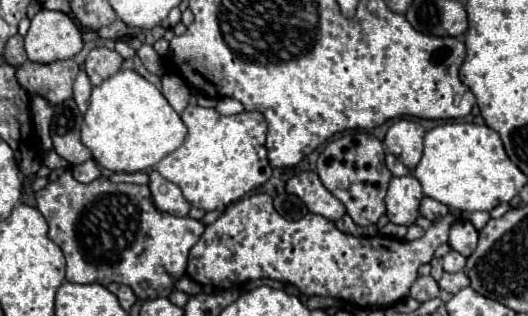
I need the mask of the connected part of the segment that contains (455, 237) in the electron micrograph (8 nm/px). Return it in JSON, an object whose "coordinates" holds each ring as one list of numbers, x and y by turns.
{"coordinates":[[460,220,452,226,448,244,462,256,470,256,478,244,478,230,472,226,470,220]]}

